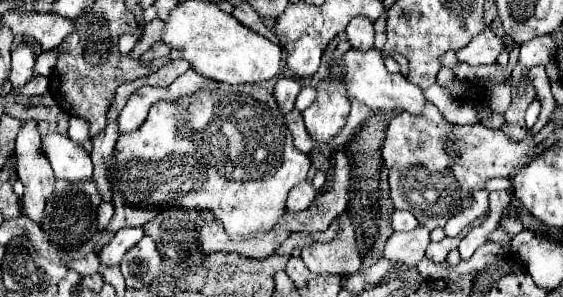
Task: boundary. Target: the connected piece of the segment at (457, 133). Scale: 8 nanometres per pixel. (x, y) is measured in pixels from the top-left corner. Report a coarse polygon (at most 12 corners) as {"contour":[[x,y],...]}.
{"contour":[[435,104],[381,148],[395,208],[429,230],[543,148]]}

